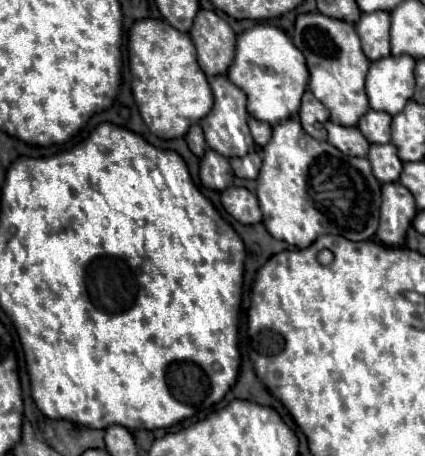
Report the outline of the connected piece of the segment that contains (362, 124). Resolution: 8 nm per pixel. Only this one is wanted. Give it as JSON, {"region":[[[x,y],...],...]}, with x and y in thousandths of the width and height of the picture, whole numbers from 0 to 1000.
{"region":[[[868,239],[840,270],[868,314],[915,314],[920,305],[920,252]]]}

